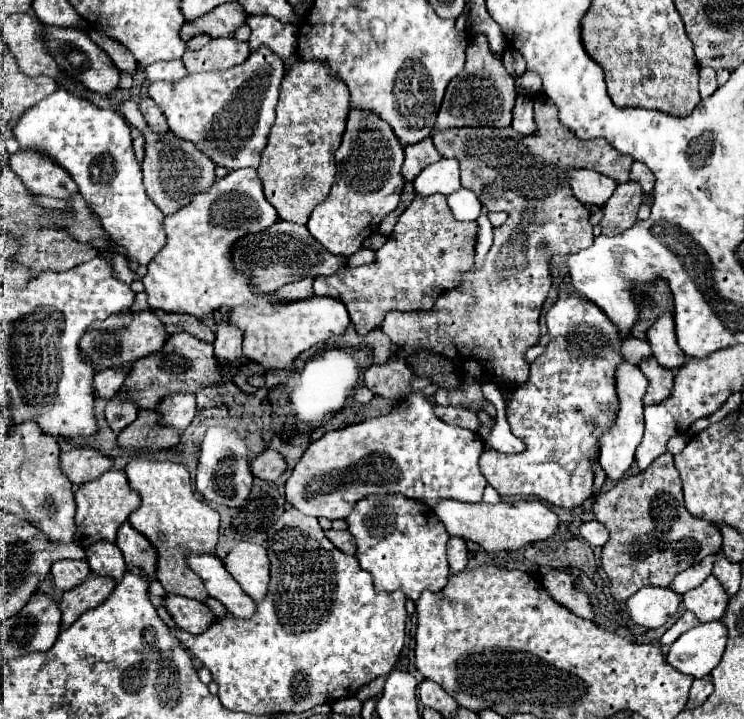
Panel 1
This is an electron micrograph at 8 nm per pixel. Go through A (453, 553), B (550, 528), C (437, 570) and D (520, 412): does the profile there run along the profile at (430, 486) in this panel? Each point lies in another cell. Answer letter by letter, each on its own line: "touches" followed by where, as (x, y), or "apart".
A: apart
B: touches (457, 500)
C: touches (388, 494)
D: touches (480, 468)

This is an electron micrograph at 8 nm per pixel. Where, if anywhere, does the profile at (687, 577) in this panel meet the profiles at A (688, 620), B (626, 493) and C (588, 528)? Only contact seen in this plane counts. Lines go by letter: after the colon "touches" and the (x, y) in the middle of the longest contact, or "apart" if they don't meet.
A: apart
B: touches (690, 566)
C: apart

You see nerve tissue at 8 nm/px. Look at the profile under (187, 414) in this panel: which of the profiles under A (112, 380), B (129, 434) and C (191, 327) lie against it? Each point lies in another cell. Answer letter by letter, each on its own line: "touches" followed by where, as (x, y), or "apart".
A: apart
B: touches (164, 424)
C: apart

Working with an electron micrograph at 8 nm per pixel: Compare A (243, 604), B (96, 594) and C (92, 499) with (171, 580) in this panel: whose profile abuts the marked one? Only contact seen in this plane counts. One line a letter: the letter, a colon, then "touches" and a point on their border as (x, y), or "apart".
A: touches (196, 572)
B: apart
C: touches (134, 491)

